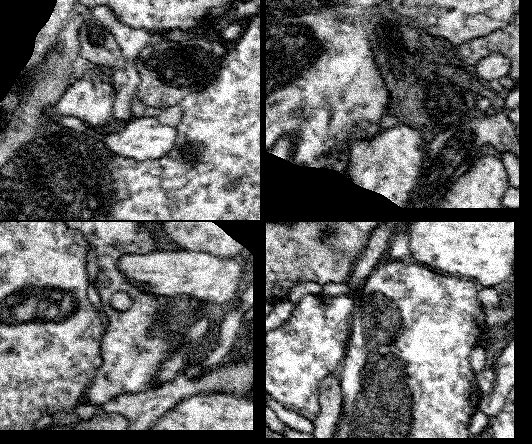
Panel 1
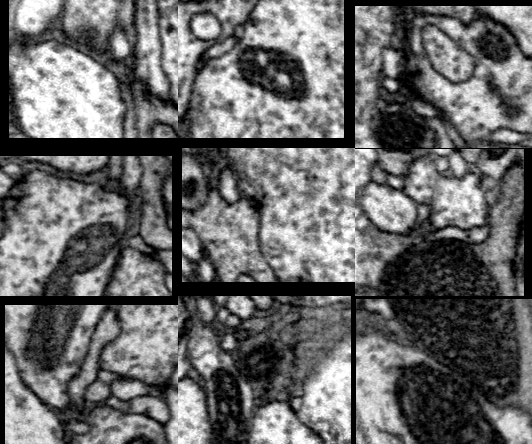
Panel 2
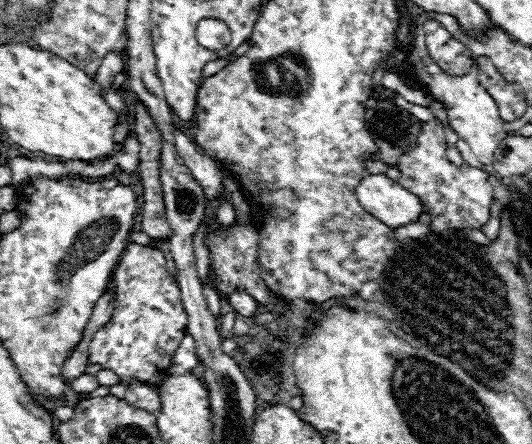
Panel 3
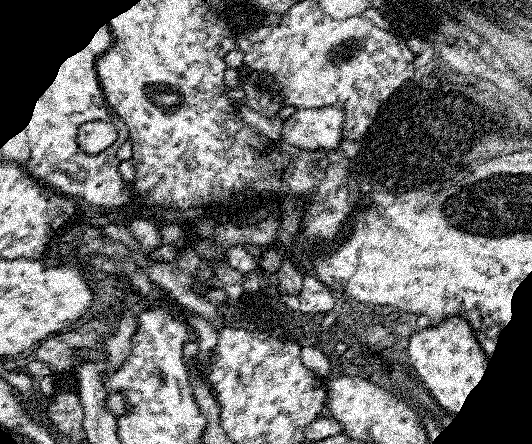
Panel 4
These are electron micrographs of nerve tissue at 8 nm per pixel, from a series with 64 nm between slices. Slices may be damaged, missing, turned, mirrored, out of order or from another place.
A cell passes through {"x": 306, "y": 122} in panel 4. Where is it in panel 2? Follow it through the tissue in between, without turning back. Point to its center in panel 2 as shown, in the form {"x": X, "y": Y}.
{"x": 393, "y": 212}

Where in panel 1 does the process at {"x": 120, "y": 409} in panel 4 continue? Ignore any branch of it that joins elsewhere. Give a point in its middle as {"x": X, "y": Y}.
{"x": 477, "y": 358}

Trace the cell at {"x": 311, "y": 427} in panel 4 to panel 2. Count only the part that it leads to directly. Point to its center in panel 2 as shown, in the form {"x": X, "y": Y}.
{"x": 157, "y": 409}

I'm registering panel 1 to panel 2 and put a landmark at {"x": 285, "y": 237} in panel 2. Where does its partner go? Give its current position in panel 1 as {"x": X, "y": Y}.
{"x": 490, "y": 2}

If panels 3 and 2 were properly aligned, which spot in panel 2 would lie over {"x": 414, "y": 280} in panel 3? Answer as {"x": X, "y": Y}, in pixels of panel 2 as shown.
{"x": 405, "y": 281}

